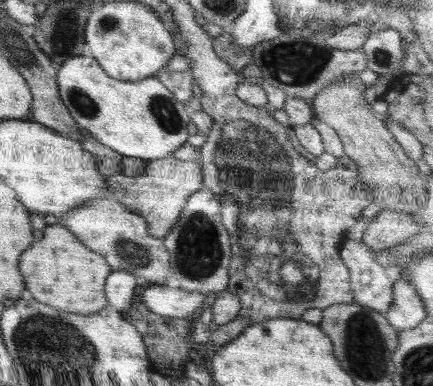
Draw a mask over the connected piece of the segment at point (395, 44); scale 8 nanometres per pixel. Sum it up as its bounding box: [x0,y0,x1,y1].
[360,27,404,75]

